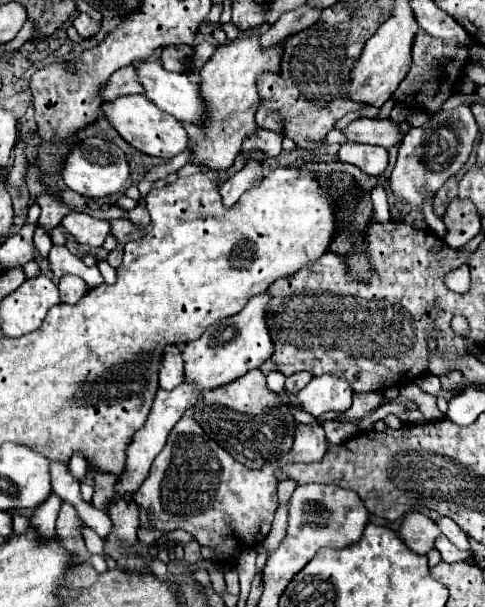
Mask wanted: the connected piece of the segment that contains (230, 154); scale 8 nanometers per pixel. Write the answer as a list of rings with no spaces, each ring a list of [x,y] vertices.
[[[249,30],[245,32],[245,36],[239,36],[215,50],[213,58],[205,64],[205,70],[201,70],[199,80],[201,94],[205,94],[205,98],[209,98],[209,104],[213,106],[213,126],[209,126],[209,130],[203,130],[207,136],[205,142],[191,144],[191,150],[195,154],[191,160],[193,164],[205,164],[209,168],[229,168],[235,162],[235,156],[243,148],[243,140],[259,130],[255,122],[255,112],[261,104],[257,78],[263,72],[277,74],[281,54],[283,42],[263,48],[257,30]]]

